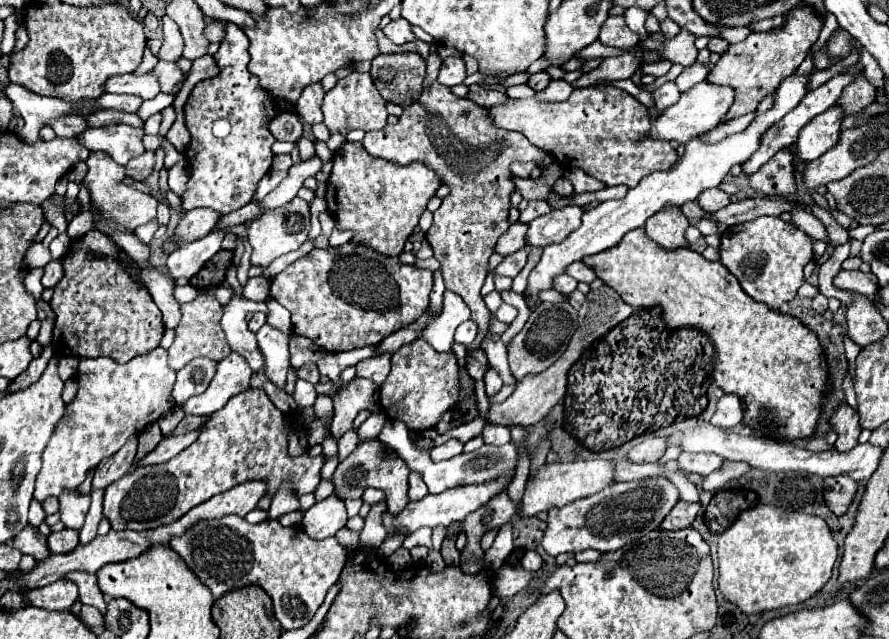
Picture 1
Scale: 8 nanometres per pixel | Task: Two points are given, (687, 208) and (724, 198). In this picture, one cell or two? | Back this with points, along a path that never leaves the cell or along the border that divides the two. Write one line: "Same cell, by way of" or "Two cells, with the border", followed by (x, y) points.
Two cells, with the border (697, 201), (698, 205), (700, 205), (700, 207), (710, 215)

